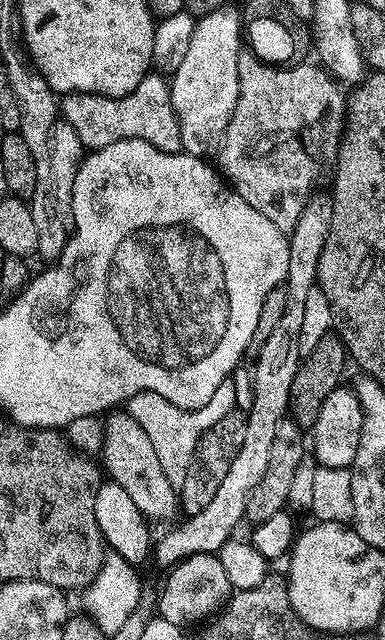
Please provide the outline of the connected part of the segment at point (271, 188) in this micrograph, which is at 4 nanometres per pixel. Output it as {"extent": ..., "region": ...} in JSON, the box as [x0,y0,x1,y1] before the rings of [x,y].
{"extent":[218,50,346,234],"region":[[[251,50],[241,51],[238,58],[238,106],[234,106],[230,126],[224,135],[224,145],[218,153],[218,168],[223,179],[235,187],[243,200],[250,202],[252,211],[266,214],[266,218],[270,218],[270,222],[286,234],[294,230],[306,197],[313,191],[308,172],[315,170],[316,156],[307,152],[308,144],[324,140],[329,150],[335,150],[340,147],[346,127],[346,96],[340,93],[341,85],[323,67],[308,63],[277,66],[259,60]]]}

